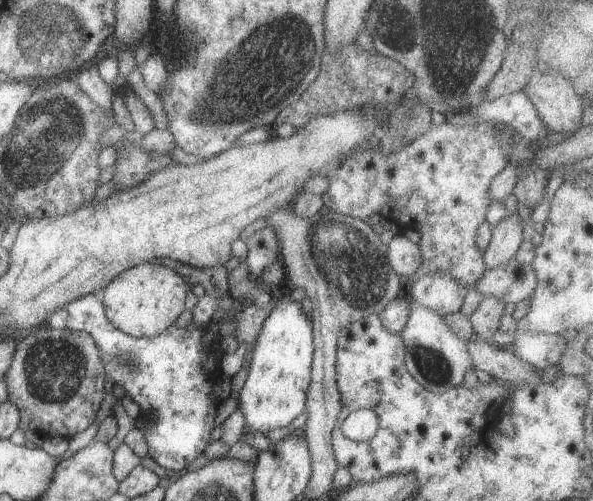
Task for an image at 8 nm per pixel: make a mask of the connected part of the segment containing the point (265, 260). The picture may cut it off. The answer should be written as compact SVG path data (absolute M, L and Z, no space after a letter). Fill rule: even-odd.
M266 226L249 236L245 242L249 248L245 262L252 279L258 281L263 270L280 259L279 238L271 226Z

